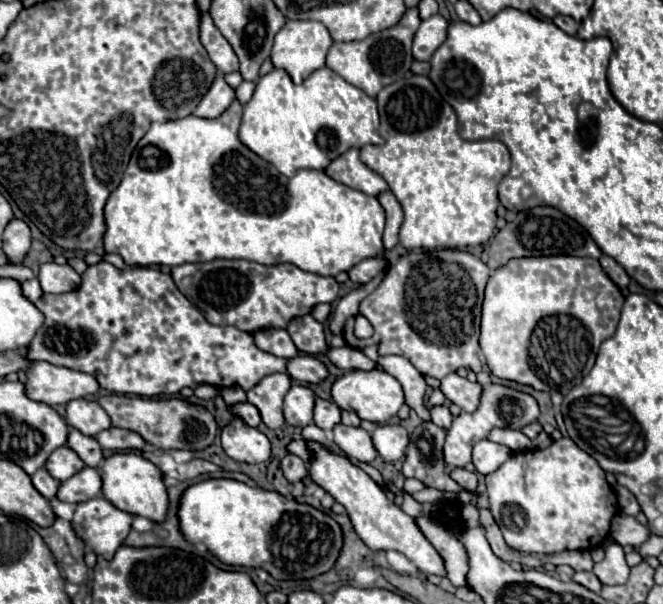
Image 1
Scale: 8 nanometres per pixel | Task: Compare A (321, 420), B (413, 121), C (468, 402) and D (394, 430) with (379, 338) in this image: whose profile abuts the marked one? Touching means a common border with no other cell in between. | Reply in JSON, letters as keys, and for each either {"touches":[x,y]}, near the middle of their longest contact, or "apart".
{"A":"apart","B":{"touches":[438,249]},"C":{"touches":[447,375]},"D":"apart"}

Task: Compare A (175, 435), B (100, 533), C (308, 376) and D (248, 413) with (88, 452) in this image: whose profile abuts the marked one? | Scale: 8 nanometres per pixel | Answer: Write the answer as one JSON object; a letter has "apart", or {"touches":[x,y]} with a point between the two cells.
{"A":"apart","B":"apart","C":"apart","D":"apart"}

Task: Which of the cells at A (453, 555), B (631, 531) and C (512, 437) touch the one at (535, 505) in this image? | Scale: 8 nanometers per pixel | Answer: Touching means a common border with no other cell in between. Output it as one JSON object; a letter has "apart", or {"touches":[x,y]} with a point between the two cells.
{"A":"apart","B":{"touches":[610,524]},"C":{"touches":[523,450]}}

